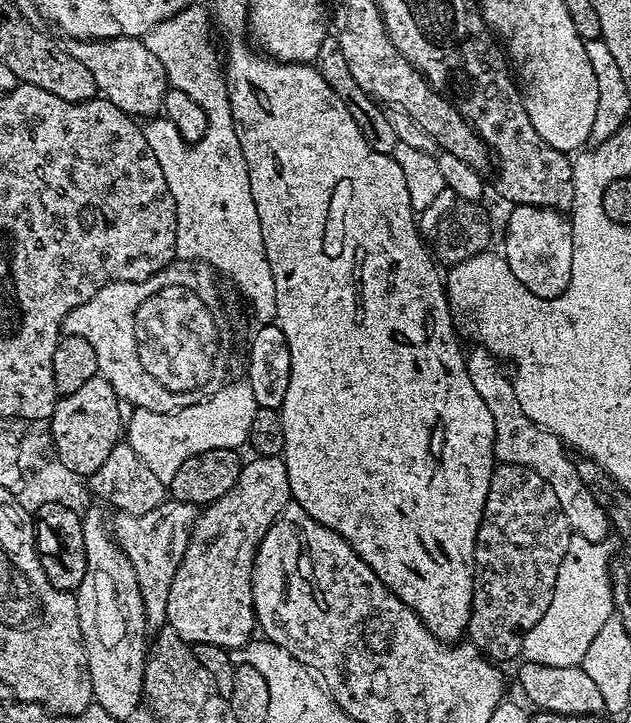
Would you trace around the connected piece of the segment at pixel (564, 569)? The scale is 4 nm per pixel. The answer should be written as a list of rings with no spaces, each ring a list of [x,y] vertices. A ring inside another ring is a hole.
[[[573,533],[567,554],[562,558],[553,597],[546,614],[524,634],[522,656],[525,661],[550,667],[580,665],[590,642],[606,620],[614,616],[610,559],[604,546]]]

